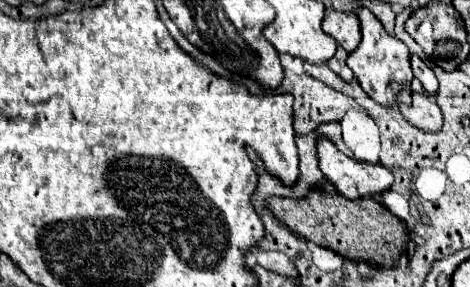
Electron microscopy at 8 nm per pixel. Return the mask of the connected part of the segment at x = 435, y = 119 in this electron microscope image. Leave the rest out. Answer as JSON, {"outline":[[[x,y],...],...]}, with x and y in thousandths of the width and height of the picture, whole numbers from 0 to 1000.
{"outline":[[[877,324],[877,366],[872,373],[851,373],[851,394],[872,422],[881,443],[894,443],[902,456],[936,456],[940,449],[940,387],[902,324]]]}

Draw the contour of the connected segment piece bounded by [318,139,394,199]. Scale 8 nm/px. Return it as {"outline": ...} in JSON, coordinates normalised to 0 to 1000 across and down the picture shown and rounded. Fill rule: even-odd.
{"outline":[[[698,484],[677,491],[677,547],[694,624],[740,693],[809,679],[838,638],[838,610],[821,582],[774,575],[757,554],[745,554]]]}

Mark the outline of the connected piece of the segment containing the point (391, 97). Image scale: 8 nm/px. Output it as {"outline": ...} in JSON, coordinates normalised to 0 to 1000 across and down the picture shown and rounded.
{"outline":[[[757,31],[757,52],[770,94],[770,143],[762,171],[740,192],[740,233],[753,247],[757,282],[779,317],[779,331],[813,373],[847,373],[855,359],[872,366],[872,282],[881,261],[872,240],[864,157],[838,122],[821,115],[813,80],[783,31]]]}

